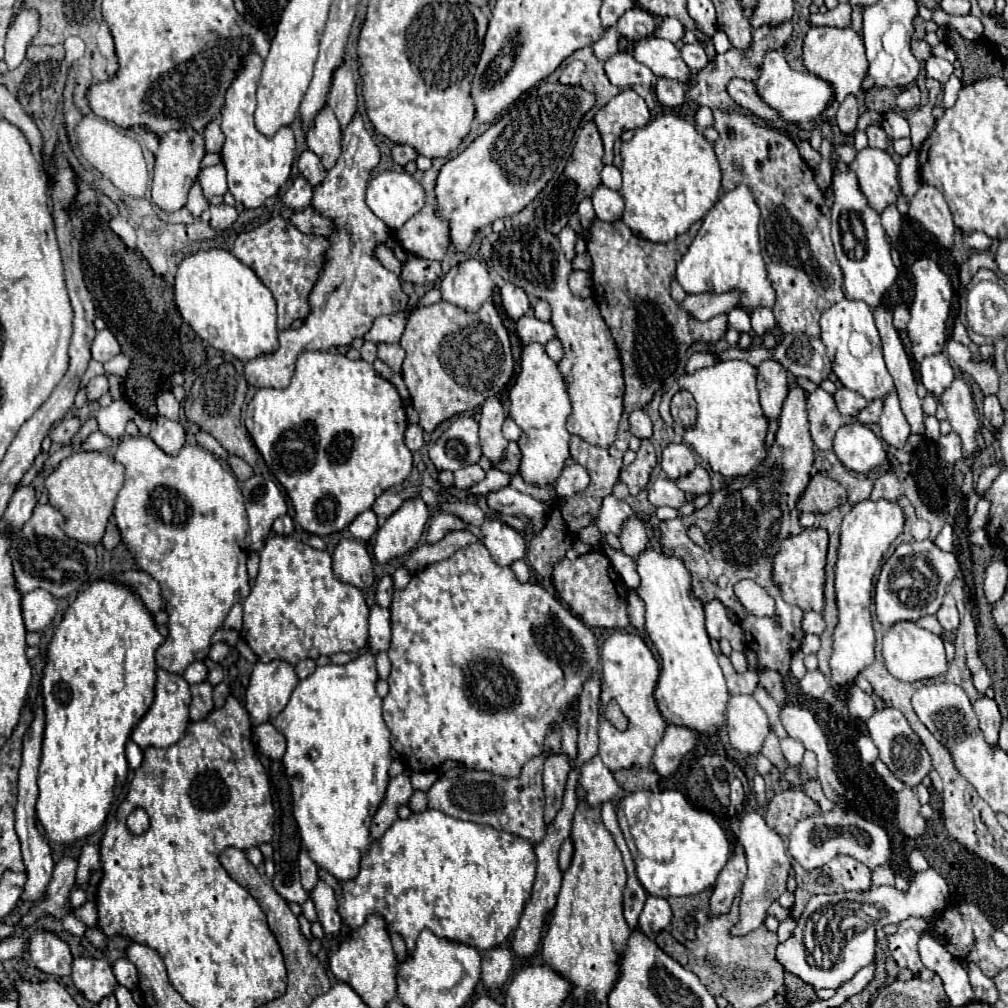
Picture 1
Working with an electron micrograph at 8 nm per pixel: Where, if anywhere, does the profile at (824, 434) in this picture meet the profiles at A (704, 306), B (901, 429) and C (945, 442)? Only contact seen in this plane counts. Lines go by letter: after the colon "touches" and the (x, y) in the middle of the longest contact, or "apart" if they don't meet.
A: apart
B: apart
C: apart

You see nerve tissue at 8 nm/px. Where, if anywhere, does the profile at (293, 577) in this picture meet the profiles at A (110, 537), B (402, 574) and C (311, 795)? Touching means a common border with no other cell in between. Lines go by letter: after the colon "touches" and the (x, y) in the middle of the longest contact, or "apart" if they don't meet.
A: apart
B: apart
C: touches (368, 623)

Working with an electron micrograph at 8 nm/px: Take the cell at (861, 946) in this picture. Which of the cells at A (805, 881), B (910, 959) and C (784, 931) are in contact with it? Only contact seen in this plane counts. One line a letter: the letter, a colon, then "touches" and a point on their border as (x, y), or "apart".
A: touches (830, 893)
B: touches (915, 917)
C: touches (791, 933)

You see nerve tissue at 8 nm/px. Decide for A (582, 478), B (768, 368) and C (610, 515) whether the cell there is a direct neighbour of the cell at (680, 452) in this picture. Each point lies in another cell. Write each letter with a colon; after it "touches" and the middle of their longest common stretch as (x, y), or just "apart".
A: apart
B: apart
C: apart

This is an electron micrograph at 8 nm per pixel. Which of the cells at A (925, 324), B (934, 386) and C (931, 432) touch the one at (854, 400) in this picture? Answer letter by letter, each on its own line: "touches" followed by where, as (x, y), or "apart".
A: apart
B: apart
C: apart

